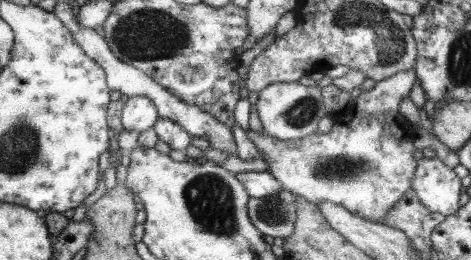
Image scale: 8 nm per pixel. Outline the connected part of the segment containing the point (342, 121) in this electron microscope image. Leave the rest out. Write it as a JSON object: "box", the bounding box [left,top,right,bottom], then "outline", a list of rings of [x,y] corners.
{"box":[248,70,416,223],"outline":[[[415,70],[400,71],[389,78],[376,82],[370,90],[365,90],[352,101],[354,109],[335,116],[332,129],[328,133],[315,132],[304,139],[282,141],[263,133],[250,130],[248,139],[263,153],[263,159],[270,172],[281,186],[306,201],[318,206],[322,202],[336,203],[354,215],[383,223],[385,215],[397,205],[413,185],[416,169],[414,143],[416,139],[408,135],[408,129],[398,125],[398,105],[400,99],[408,97],[416,81]]]}

